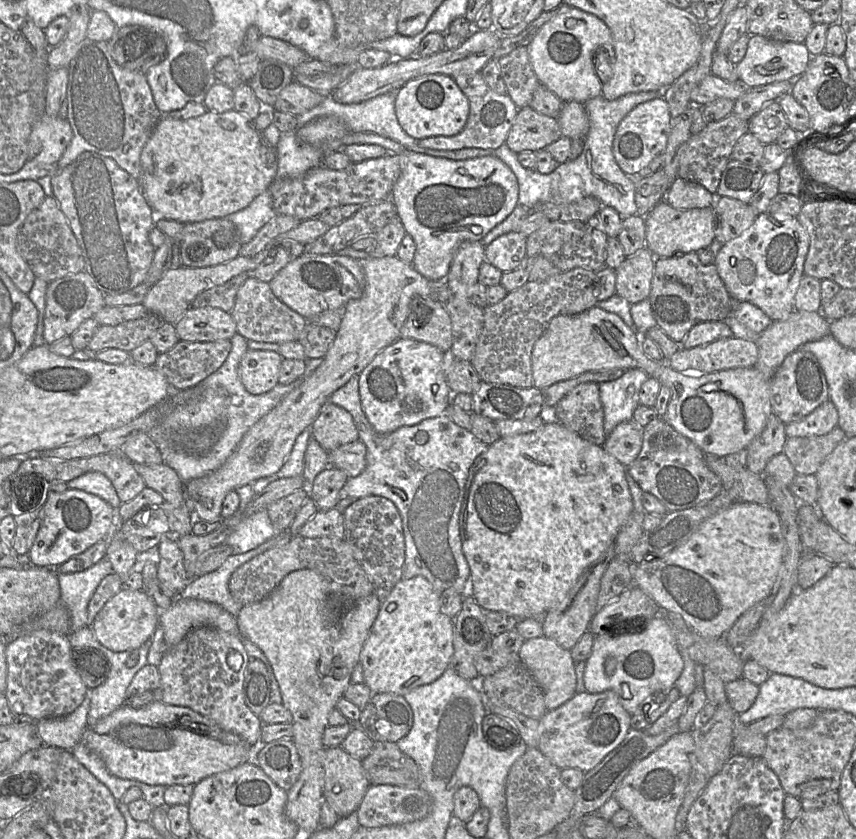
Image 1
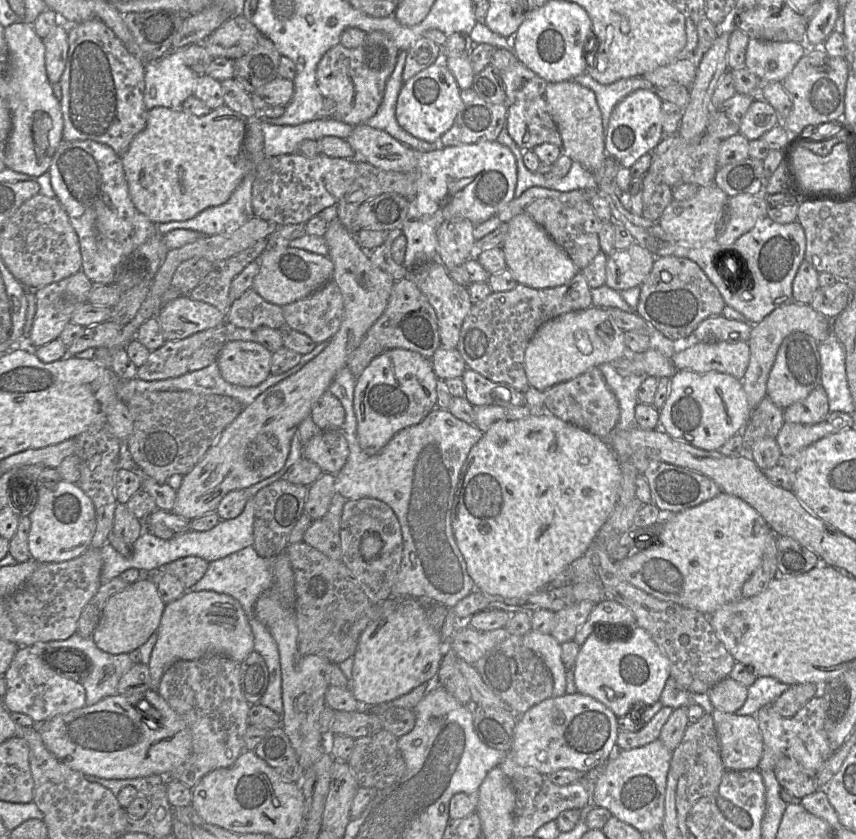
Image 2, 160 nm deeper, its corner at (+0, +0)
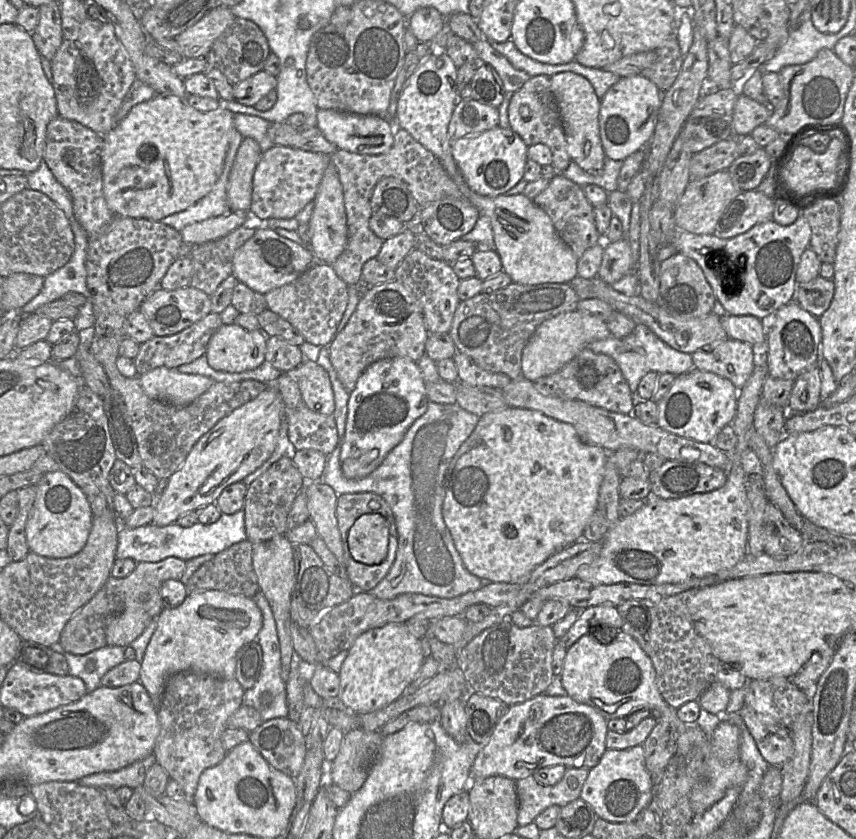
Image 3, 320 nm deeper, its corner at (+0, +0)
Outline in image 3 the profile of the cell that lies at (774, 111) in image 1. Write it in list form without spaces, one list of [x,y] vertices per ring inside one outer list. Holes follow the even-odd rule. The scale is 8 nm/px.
[[[739,94],[733,109],[734,136],[751,134],[756,127],[765,124],[772,114],[772,109]]]

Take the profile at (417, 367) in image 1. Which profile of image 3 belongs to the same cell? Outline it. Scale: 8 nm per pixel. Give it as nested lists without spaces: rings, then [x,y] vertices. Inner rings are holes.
[[[407,357],[381,359],[370,364],[359,376],[348,400],[344,442],[340,452],[343,474],[363,479],[382,463],[403,439],[412,423],[428,407],[426,381],[417,362]]]

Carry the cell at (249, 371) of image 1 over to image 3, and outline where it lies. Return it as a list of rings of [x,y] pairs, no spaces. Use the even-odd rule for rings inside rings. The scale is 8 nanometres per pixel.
[[[222,324],[210,338],[205,356],[211,368],[241,373],[259,367],[265,361],[267,337],[260,330],[249,331],[238,325]]]

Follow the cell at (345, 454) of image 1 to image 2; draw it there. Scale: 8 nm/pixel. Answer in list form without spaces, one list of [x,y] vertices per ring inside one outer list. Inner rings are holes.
[[[325,430],[302,445],[302,457],[317,464],[324,473],[336,475],[349,456],[348,442],[340,430]]]

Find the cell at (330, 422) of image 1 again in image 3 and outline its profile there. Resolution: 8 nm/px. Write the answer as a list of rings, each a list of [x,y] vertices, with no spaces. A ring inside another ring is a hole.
[[[304,360],[286,372],[297,383],[305,405],[312,411],[332,415],[335,410],[334,392],[327,371],[311,360]]]

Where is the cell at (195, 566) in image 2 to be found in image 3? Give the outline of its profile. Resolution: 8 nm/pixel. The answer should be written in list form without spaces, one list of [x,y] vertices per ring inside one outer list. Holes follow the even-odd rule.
[[[168,557],[159,562],[138,562],[135,570],[125,578],[110,576],[98,592],[76,611],[64,626],[59,643],[74,655],[85,655],[107,645],[106,628],[126,608],[141,608],[151,617],[157,617],[164,609],[161,587],[166,580],[180,580],[185,572],[186,562]]]

